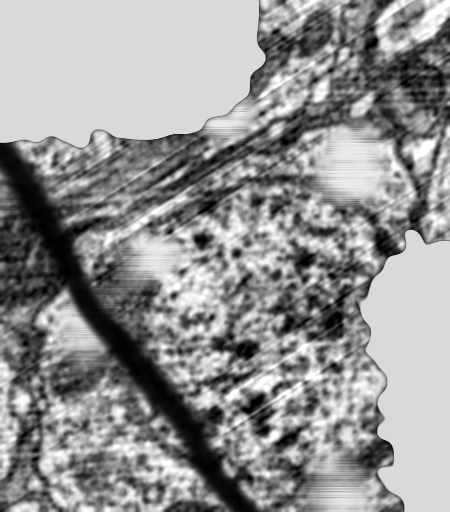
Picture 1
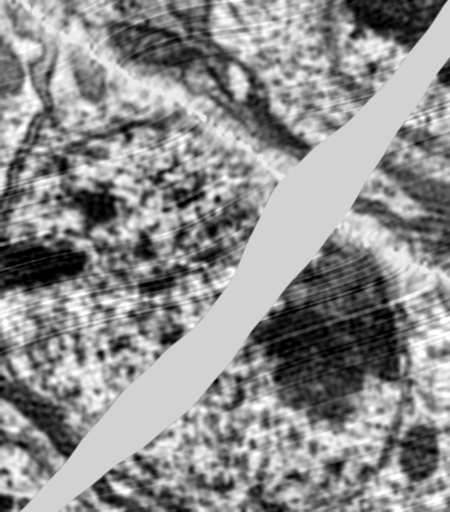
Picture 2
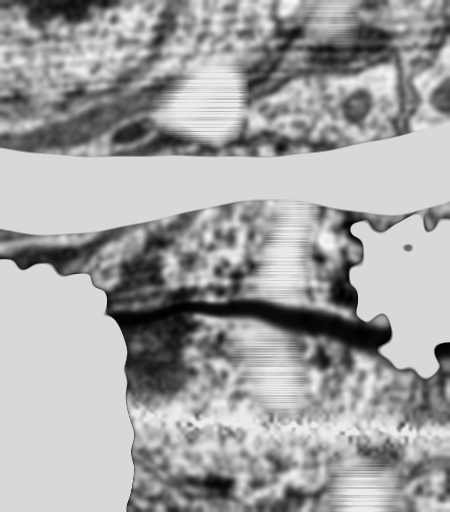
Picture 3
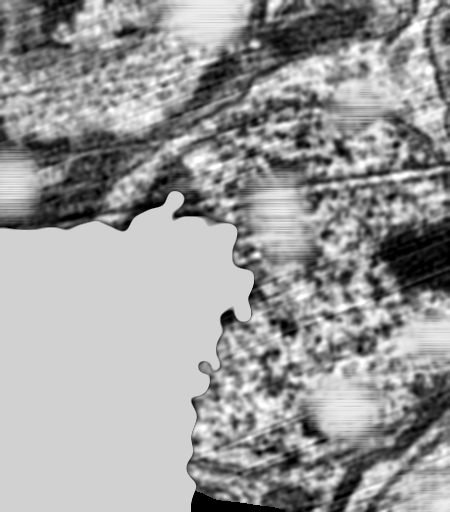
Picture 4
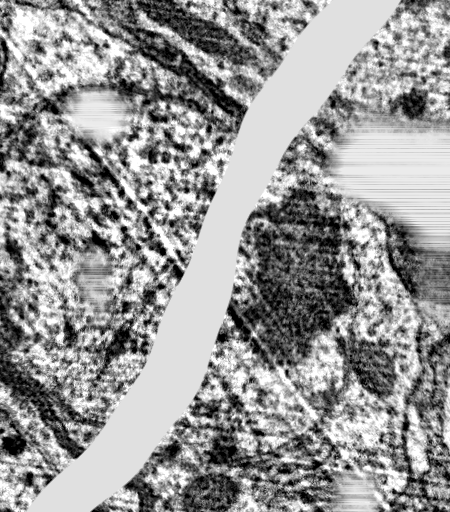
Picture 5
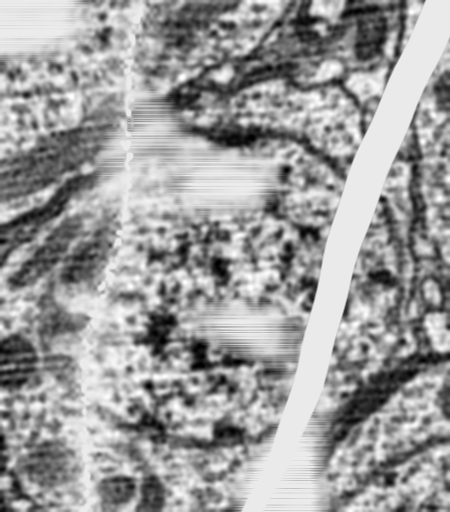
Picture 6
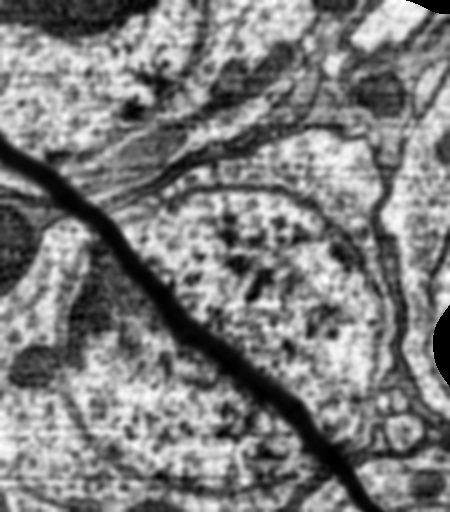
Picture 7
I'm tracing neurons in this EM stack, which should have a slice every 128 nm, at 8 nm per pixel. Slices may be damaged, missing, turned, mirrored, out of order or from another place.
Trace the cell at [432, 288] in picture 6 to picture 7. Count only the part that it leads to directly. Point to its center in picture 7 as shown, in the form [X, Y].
[401, 404]

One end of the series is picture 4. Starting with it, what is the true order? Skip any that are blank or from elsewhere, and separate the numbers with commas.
4, 2, 3, 5, 7, 1, 6

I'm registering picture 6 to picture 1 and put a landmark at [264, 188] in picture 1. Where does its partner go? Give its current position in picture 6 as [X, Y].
[215, 127]

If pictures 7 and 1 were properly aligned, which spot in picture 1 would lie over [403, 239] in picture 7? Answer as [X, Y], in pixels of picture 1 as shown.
[437, 222]

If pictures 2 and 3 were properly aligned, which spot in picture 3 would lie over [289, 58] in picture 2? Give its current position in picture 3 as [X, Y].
[192, 33]

